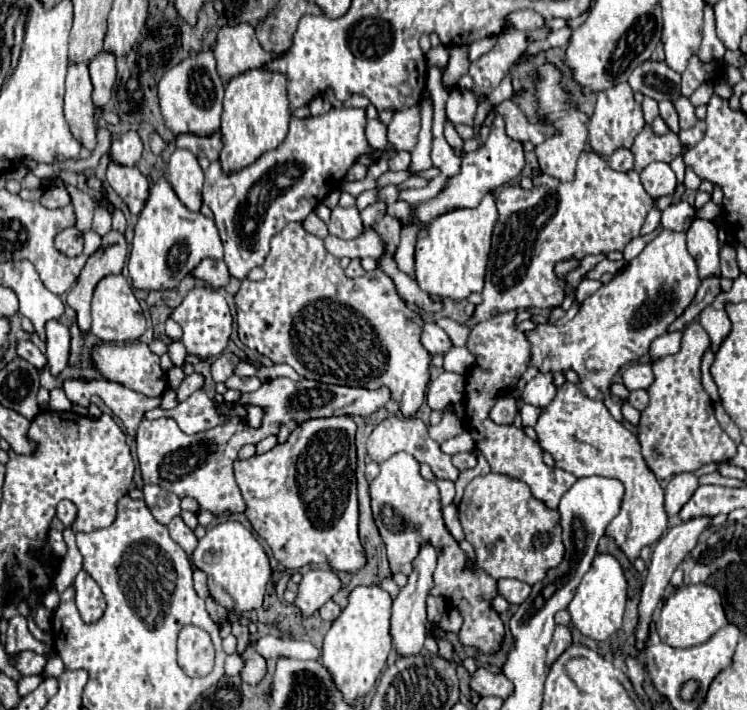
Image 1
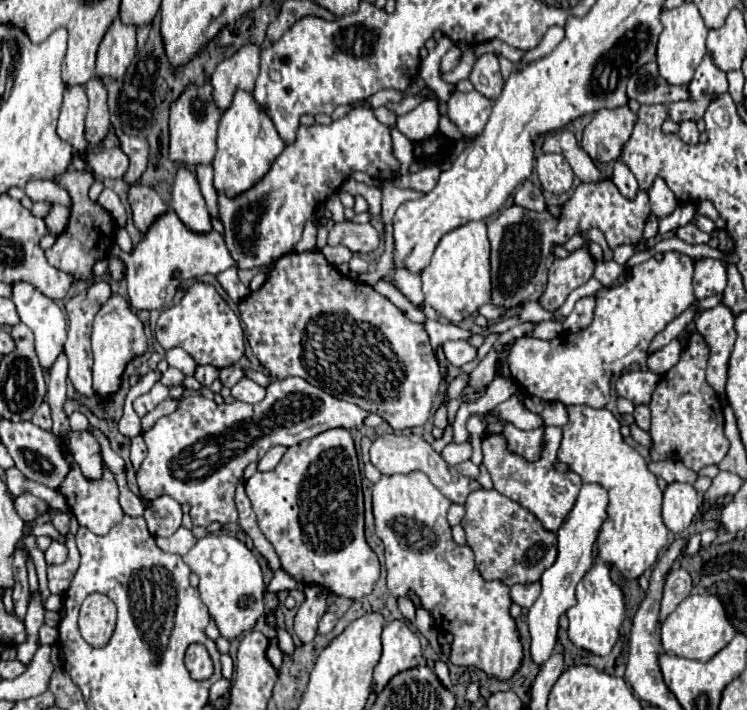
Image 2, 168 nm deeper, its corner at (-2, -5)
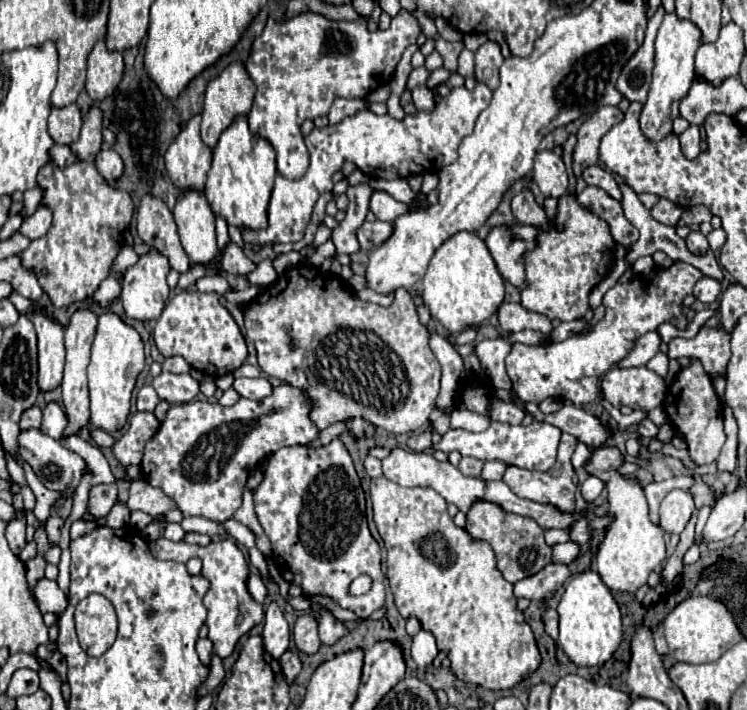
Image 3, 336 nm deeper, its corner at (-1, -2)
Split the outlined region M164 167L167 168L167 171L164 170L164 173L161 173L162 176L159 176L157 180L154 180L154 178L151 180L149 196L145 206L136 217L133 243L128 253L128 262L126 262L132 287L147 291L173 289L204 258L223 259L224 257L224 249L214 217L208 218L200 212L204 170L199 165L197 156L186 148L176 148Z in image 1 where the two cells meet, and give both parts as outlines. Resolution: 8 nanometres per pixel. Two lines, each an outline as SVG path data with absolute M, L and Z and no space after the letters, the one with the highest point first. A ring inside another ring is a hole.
M176 148L170 155L168 163L164 164L168 177L175 194L179 200L194 212L200 211L202 205L202 189L204 185L204 170L199 165L197 156L186 150Z
M165 173L151 180L149 196L136 217L134 238L128 253L131 285L147 291L176 287L204 258L223 259L224 249L214 217L189 210L179 200Z

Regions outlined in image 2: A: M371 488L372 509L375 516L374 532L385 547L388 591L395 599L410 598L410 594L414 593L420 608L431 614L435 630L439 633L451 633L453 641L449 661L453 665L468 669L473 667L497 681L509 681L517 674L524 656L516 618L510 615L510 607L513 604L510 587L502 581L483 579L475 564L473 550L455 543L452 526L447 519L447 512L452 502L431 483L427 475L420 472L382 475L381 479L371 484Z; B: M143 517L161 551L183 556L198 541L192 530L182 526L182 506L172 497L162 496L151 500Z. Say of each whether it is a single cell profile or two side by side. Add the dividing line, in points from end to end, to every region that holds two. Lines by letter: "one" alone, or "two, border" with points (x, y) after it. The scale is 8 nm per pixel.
A: one
B: two, border (181, 525), (171, 536), (157, 536), (155, 538)

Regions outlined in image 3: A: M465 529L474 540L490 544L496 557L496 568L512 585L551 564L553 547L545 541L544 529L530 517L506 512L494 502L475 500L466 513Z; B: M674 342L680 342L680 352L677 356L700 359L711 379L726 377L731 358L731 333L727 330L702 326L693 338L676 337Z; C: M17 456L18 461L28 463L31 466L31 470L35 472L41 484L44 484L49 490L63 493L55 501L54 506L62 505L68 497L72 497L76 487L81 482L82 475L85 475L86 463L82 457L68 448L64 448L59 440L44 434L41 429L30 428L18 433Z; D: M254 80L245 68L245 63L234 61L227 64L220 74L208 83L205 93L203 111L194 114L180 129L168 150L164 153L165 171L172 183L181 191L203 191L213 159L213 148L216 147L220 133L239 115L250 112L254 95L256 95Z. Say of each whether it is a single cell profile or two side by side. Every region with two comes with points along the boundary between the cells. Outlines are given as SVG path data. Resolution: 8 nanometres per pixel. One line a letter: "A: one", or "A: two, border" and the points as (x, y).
A: one
B: one
C: one
D: two, border (201, 113), (200, 137), (212, 148)

